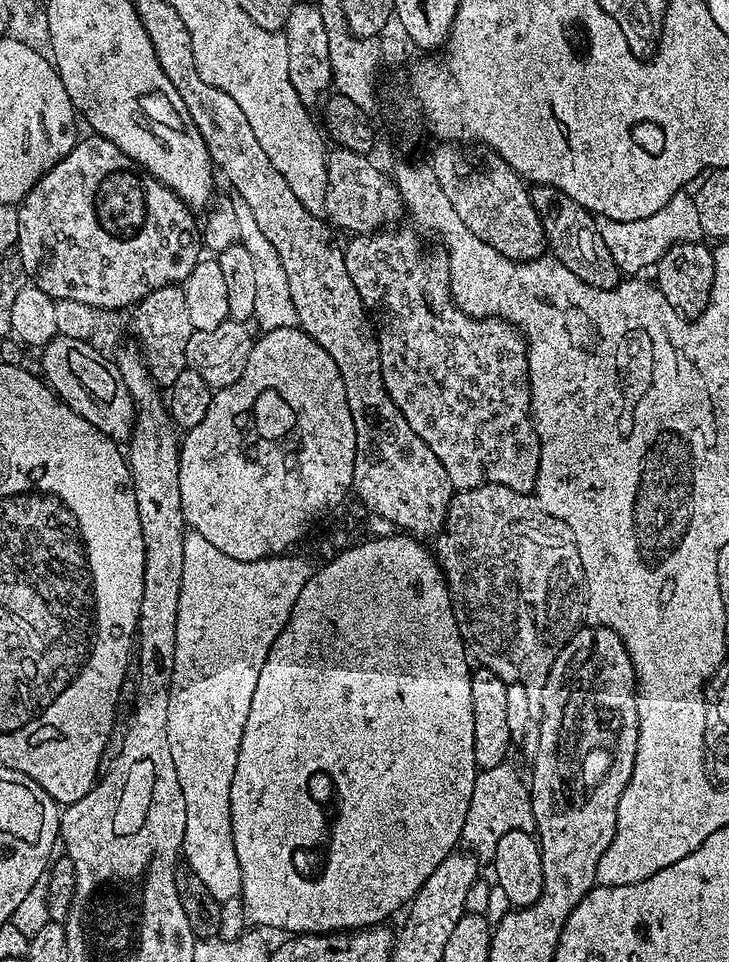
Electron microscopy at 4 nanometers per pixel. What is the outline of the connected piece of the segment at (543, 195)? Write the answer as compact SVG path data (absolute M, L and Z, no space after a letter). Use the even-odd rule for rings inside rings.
M542 184L531 189L534 210L542 213L540 221L546 234L547 251L558 263L566 266L570 274L582 278L595 288L615 288L621 283L622 273L614 258L610 258L610 250L606 250L606 242L598 234L595 223L589 219L590 214L574 198L562 194L562 190ZM544 204L548 204L544 207Z

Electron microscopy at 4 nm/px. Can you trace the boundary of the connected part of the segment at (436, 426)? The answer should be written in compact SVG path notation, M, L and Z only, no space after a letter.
M397 227L395 230L377 230L365 232L351 237L349 244L343 245L346 271L350 273L350 282L358 290L365 305L370 306L375 319L380 319L378 339L380 342L380 373L384 388L389 392L389 398L404 415L414 434L422 438L449 476L453 489L463 490L477 488L483 484L497 484L510 486L510 490L531 493L536 487L538 478L538 462L540 461L540 439L536 433L536 426L532 419L532 395L528 390L528 345L523 336L513 324L499 320L497 316L471 316L458 308L452 301L452 293L448 290L448 257L444 254L431 256L424 249L424 244L408 228Z

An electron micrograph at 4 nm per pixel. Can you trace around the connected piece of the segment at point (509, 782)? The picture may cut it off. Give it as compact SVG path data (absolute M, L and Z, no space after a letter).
M510 762L481 769L475 778L474 791L467 807L466 822L460 835L465 851L475 857L477 863L491 863L502 835L511 830L535 831L536 819L532 812L529 785Z

